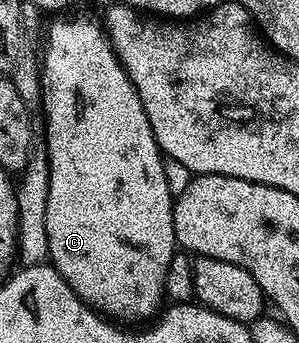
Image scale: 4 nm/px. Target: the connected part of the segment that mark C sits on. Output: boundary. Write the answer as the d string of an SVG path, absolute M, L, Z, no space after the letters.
M58 16L58 17L57 17L57 18L56 18L56 19L53 19L53 20L57 20L57 19L58 19L58 21L53 21L53 22L51 22L51 23L50 23L50 25L49 25L49 30L47 30L47 31L46 31L46 33L45 33L45 54L43 54L43 55L42 55L42 57L41 57L41 61L40 61L40 60L39 60L39 72L40 72L40 74L41 74L41 95L40 95L40 98L39 98L39 106L40 106L40 105L41 105L41 109L42 109L42 111L43 111L43 112L45 112L45 149L46 149L46 150L45 150L45 149L44 149L44 152L45 152L45 153L46 153L46 154L47 154L47 156L48 156L48 159L49 159L49 190L48 190L48 191L47 191L47 207L46 207L46 208L45 208L45 241L46 241L46 242L47 242L47 243L48 243L48 244L49 244L49 256L48 256L48 260L49 260L49 261L50 261L50 262L51 262L51 264L52 264L52 266L53 266L53 268L55 268L55 269L57 269L57 270L58 270L58 271L59 271L59 275L63 275L63 279L67 279L67 283L68 283L68 284L69 284L69 286L70 286L70 287L71 287L71 291L75 291L75 295L79 295L79 296L80 296L80 297L82 297L82 299L83 299L83 300L84 300L84 301L85 301L85 302L87 302L87 304L89 304L89 306L91 306L91 307L92 307L92 309L96 309L96 310L97 310L97 312L98 312L98 313L100 313L100 314L102 314L102 315L104 315L104 316L106 316L106 317L108 317L108 318L110 318L110 319L112 319L112 320L113 320L113 321L114 321L114 322L117 322L117 323L145 323L145 322L148 322L148 321L149 321L149 320L150 320L150 319L153 319L153 318L156 318L156 317L157 317L157 316L158 316L158 314L160 314L160 313L161 313L161 312L162 312L162 309L163 309L163 304L162 304L162 305L161 305L161 301L162 301L162 302L163 302L163 298L164 298L164 297L165 297L165 280L166 280L166 279L167 279L167 263L171 263L171 259L172 259L172 258L173 258L173 255L174 255L174 252L175 252L175 250L176 250L176 249L177 249L177 248L178 248L178 243L177 243L177 236L176 236L176 235L175 235L175 227L174 227L174 226L173 226L173 202L174 202L174 200L175 200L175 198L174 198L174 195L173 195L173 193L172 193L172 191L170 191L170 190L169 190L169 184L168 184L168 183L167 183L167 175L166 175L166 174L165 174L165 157L164 157L164 156L163 156L163 154L162 154L162 151L161 151L161 148L159 148L159 147L158 147L158 146L157 146L157 140L156 140L156 139L155 139L155 135L154 135L154 134L153 134L153 132L152 132L152 131L151 131L151 123L150 123L150 122L149 122L149 120L148 120L148 119L147 119L147 111L143 111L143 103L142 103L142 102L141 102L141 100L140 100L140 99L139 99L139 91L135 91L135 87L134 87L134 86L133 86L133 84L132 84L132 83L131 83L131 79L130 79L130 78L129 78L129 76L128 76L128 75L127 75L127 71L126 71L126 70L125 70L125 69L124 69L124 67L123 67L123 66L122 66L122 65L121 65L121 61L120 61L120 59L119 59L119 58L117 58L117 52L115 52L115 50L114 50L114 49L113 49L113 44L111 44L111 43L110 43L110 41L109 41L109 37L108 37L108 35L106 35L106 33L105 33L105 26L104 26L104 24L102 24L102 22L101 22L101 21L100 21L100 20L97 20L97 21L92 21L92 19L91 19L91 18L89 18L89 17L61 17L61 18L60 18L60 17L61 17L61 16Z

